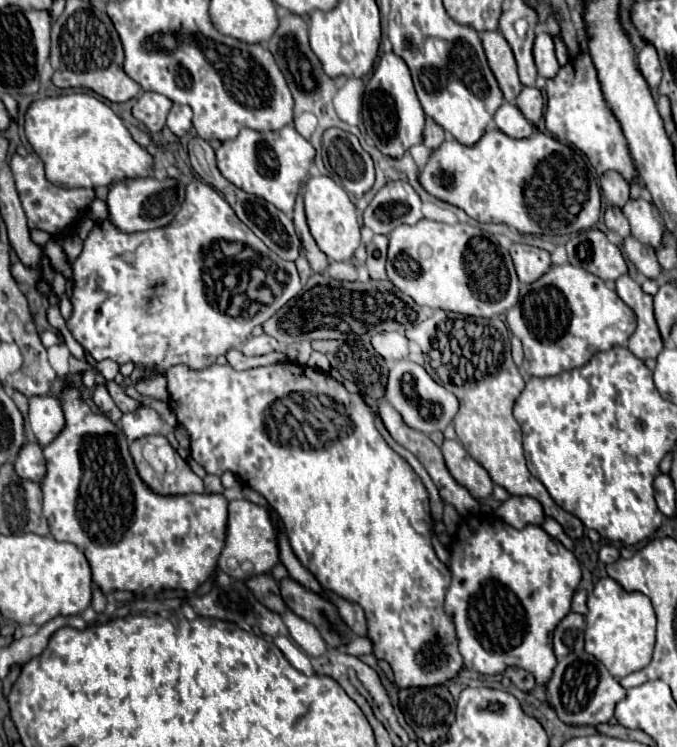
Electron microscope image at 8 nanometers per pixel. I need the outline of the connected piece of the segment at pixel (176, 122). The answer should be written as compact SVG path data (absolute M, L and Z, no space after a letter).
M173 105L167 115L167 127L177 135L185 135L191 129L191 107L189 105Z

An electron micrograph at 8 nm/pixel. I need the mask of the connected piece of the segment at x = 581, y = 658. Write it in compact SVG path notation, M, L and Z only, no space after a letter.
M569 653L567 657L559 659L551 679L547 681L547 701L555 715L569 727L607 723L613 717L615 705L625 697L625 693L627 691L617 683L607 667L589 653Z

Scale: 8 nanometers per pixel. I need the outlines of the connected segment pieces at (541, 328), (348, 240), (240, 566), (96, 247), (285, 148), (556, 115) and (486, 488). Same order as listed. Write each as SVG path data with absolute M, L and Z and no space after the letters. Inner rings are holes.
M563 263L553 265L537 281L521 285L519 303L507 311L507 327L523 343L525 371L533 377L551 377L567 369L583 367L599 351L607 351L615 345L627 345L631 333L635 333L635 313L631 313L631 309L619 301L619 295L609 289L599 277L587 273L585 269L573 267L571 263Z
M319 175L319 177L311 177L303 185L303 195L305 195L307 223L319 249L333 261L349 261L355 255L357 247L361 245L361 223L357 209L349 199L347 191L339 187L331 177Z
M247 499L229 501L227 537L225 537L225 545L218 558L218 568L237 580L246 580L259 573L271 573L271 569L277 561L279 561L277 531L271 523L267 509L261 505L255 505ZM240 561L245 561L245 563L240 563Z
M191 179L185 187L183 211L179 211L173 217L173 221L169 225L165 225L163 229L153 229L151 233L119 233L109 221L101 221L93 227L93 231L83 241L81 255L73 263L73 289L71 289L71 297L69 297L73 311L71 311L71 317L65 321L65 325L71 331L71 335L77 339L77 343L95 361L111 359L119 365L133 363L141 371L153 371L153 373L161 373L161 375L167 373L169 367L181 365L181 363L191 367L193 371L199 371L199 369L211 367L217 361L217 357L225 355L229 349L239 349L251 335L253 327L263 325L299 291L301 291L301 281L299 281L295 263L287 263L281 257L277 257L255 233L251 233L251 229L239 221L239 217L233 213L233 209L227 205L227 201L215 189L211 189L207 183L203 183L199 179Z
M285 125L279 131L267 131L267 133L243 129L237 135L237 139L221 143L221 147L215 151L217 167L227 181L231 181L235 187L239 187L245 193L263 197L283 213L293 211L297 191L307 181L307 171L309 165L313 163L313 157L315 149L295 131L293 125Z
M587 49L579 51L577 57L569 59L553 79L547 79L545 93L547 93L545 127L553 135L557 135L559 141L565 139L567 143L573 143L579 151L583 151L599 175L607 169L615 169L627 181L633 181L635 169L627 149L627 141L623 137L623 131L615 113L611 111L611 107L607 105L607 99L603 97L597 69Z
M445 441L441 451L453 479L469 489L475 499L485 499L493 493L493 481L487 469L483 469L483 465L477 463L459 441Z

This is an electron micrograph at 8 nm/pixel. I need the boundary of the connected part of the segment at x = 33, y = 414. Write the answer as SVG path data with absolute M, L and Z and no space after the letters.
M43 395L29 399L29 429L41 447L55 441L65 427L65 413L57 399Z

